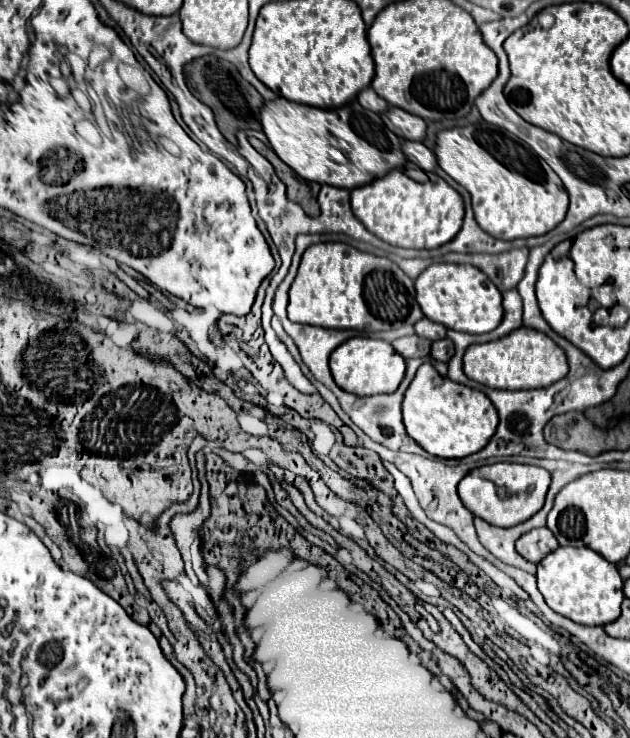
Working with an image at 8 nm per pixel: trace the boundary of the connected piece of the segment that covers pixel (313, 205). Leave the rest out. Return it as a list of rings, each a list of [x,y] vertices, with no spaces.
[[[249,137],[249,143],[251,143],[251,145],[253,145],[265,159],[269,159],[269,161],[273,163],[273,167],[275,167],[279,179],[287,185],[287,197],[289,197],[293,203],[301,205],[303,211],[307,211],[307,215],[317,217],[317,215],[319,215],[317,193],[319,193],[321,185],[317,185],[317,183],[309,183],[309,181],[301,179],[297,173],[291,171],[291,167],[287,167],[287,165],[275,155],[275,151],[273,151],[269,145],[261,143],[259,139]]]

